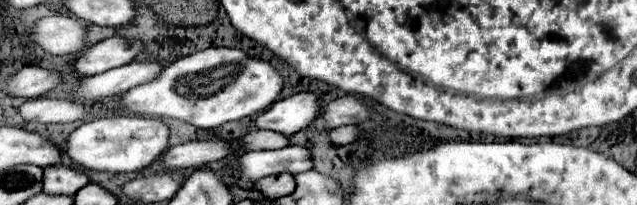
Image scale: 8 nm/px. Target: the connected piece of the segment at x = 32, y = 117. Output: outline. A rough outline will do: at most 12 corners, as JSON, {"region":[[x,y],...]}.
{"region":[[29,99],[17,111],[25,121],[69,123],[87,117],[69,99]]}

